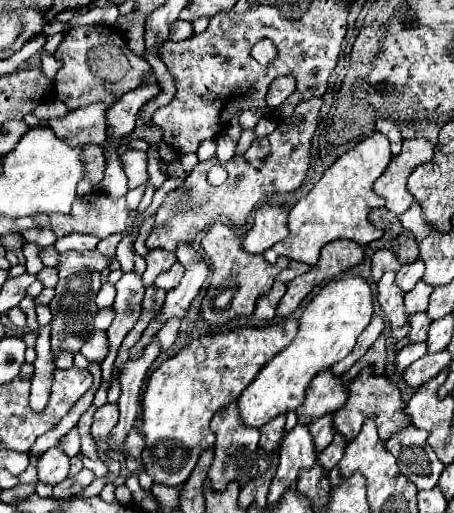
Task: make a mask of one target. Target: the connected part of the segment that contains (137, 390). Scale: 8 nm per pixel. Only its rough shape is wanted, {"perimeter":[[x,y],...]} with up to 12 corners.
{"perimeter":[[157,336],[141,356],[127,360],[119,372],[119,422],[113,442],[131,430],[141,386],[153,360],[161,354]]}

